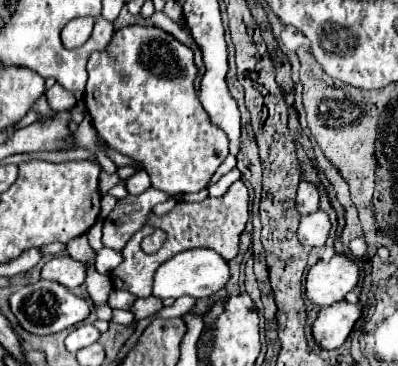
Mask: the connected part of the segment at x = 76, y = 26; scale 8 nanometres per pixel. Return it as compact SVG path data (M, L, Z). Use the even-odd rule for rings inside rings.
M90 17L71 20L61 32L63 45L68 49L82 46L90 37L94 26L94 19Z

